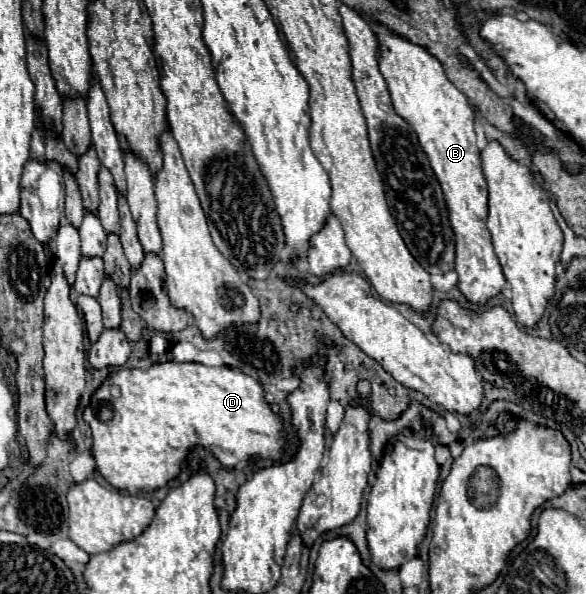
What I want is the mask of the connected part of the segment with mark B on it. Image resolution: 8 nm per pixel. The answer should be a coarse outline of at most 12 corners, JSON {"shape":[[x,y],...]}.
{"shape":[[372,23],[394,111],[442,187],[460,291],[506,285],[474,111],[426,47]]}

